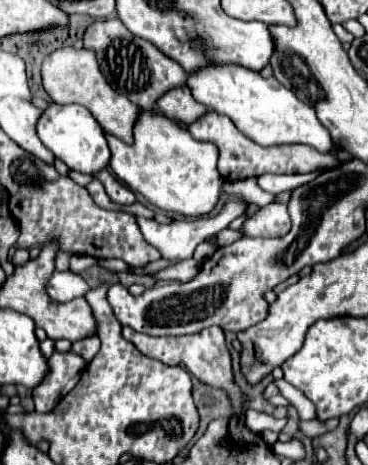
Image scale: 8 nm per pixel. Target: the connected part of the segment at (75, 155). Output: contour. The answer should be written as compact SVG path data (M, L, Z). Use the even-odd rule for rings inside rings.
M52 103L42 121L38 121L38 137L46 149L62 159L70 169L86 175L94 175L110 165L110 149L106 143L104 129L92 119L92 113L82 105L56 105Z

